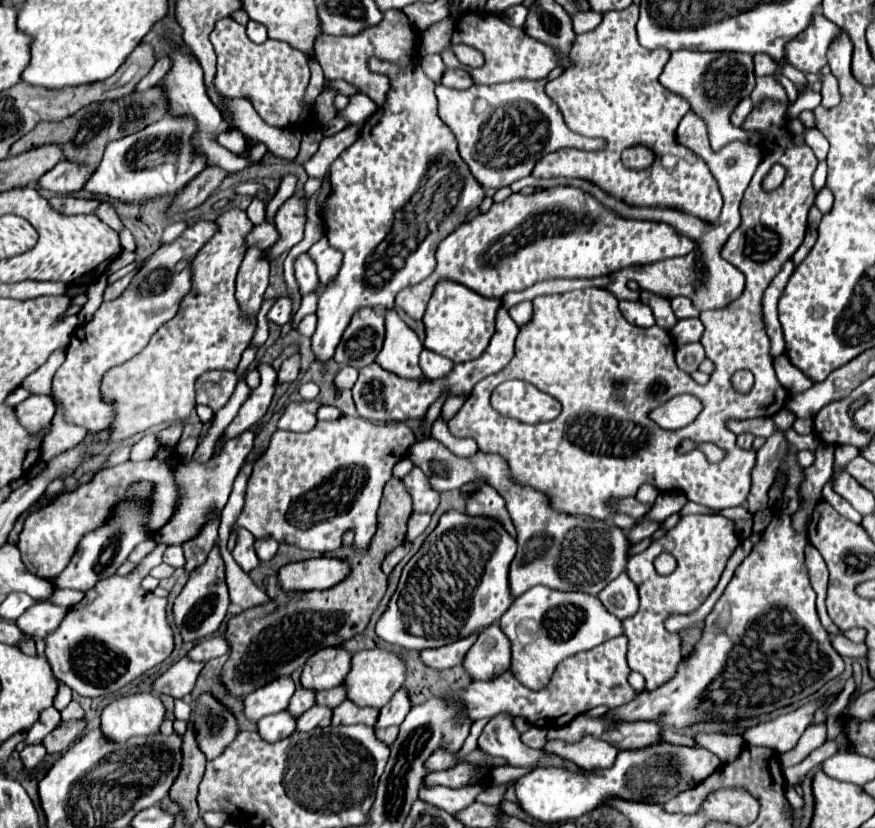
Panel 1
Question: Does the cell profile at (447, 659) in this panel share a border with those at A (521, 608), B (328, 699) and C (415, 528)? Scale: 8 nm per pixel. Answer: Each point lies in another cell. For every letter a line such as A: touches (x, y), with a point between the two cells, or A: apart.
A: apart
B: apart
C: apart

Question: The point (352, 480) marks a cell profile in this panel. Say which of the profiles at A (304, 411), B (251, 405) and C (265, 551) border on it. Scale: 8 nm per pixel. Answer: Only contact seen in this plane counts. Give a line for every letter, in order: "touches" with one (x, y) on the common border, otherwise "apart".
A: touches (296, 431)
B: apart
C: touches (269, 537)

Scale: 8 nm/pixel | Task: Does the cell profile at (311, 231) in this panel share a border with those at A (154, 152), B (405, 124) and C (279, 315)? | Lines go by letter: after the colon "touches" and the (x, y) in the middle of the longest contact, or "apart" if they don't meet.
A: apart
B: touches (323, 223)
C: touches (291, 311)

